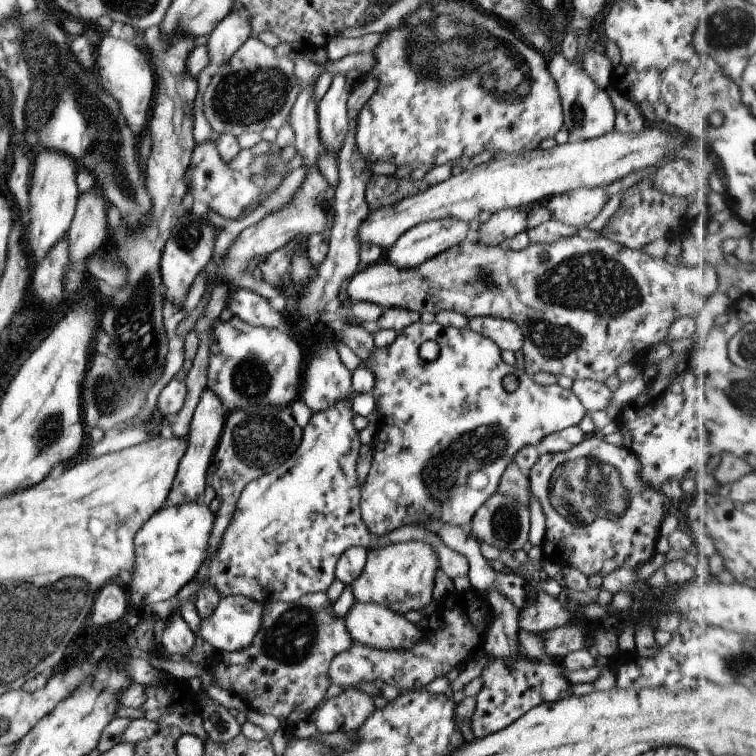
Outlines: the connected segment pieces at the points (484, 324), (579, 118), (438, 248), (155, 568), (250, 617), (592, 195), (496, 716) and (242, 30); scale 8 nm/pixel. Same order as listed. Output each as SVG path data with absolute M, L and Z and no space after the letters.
M493 316L472 317L468 319L467 327L492 340L500 350L518 352L523 349L525 334L513 320Z
M554 54L553 56L548 55L546 62L552 78L556 81L558 94L560 95L563 112L563 126L569 132L568 140L571 143L578 141L589 141L590 139L597 139L598 137L614 131L616 111L613 102L607 92L600 88L593 81L593 78L590 78L589 74L586 74L580 60L569 61L566 60L561 54Z
M448 217L420 223L401 234L395 243L385 250L383 260L396 265L398 268L414 268L430 260L433 256L459 245L470 236L469 224L462 219Z
M201 500L184 503L177 507L162 507L155 512L135 534L135 561L130 583L124 585L128 601L143 606L172 600L179 590L186 586L207 556L208 539L215 521Z
M242 595L222 597L211 615L205 621L201 621L198 637L209 642L216 652L245 649L252 644L256 633L260 630L263 608L263 603Z
M606 188L576 189L550 197L543 204L555 221L576 228L586 227L610 199L608 195L606 198Z
M516 653L515 658L509 663L501 658L490 658L482 669L483 685L475 696L476 709L471 717L471 729L475 738L497 733L538 705L572 696L572 683L562 673L562 667L552 660L522 659L520 653Z
M237 6L210 33L206 44L211 58L209 65L212 64L216 71L250 36L251 16L244 6Z

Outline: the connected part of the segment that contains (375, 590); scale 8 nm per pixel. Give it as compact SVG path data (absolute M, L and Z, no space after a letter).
M421 540L369 549L363 571L350 584L355 600L358 603L376 603L401 615L419 611L433 599L434 575L440 568L437 558L442 555L442 550L441 545L429 545Z

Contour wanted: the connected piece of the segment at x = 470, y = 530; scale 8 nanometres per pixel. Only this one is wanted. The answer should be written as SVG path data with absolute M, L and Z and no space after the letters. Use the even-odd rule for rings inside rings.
M498 492L492 494L474 513L471 522L466 526L467 533L478 542L486 542L498 550L510 551L522 549L528 542L530 528L530 511L528 507Z

